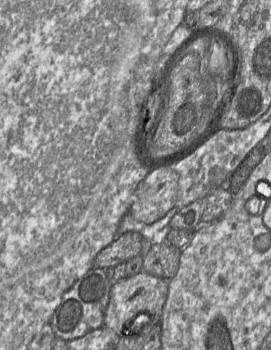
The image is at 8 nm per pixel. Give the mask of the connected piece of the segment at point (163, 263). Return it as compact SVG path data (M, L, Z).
M144 240L143 271L169 281L178 269L180 251L169 243L160 242L152 244L150 241Z

